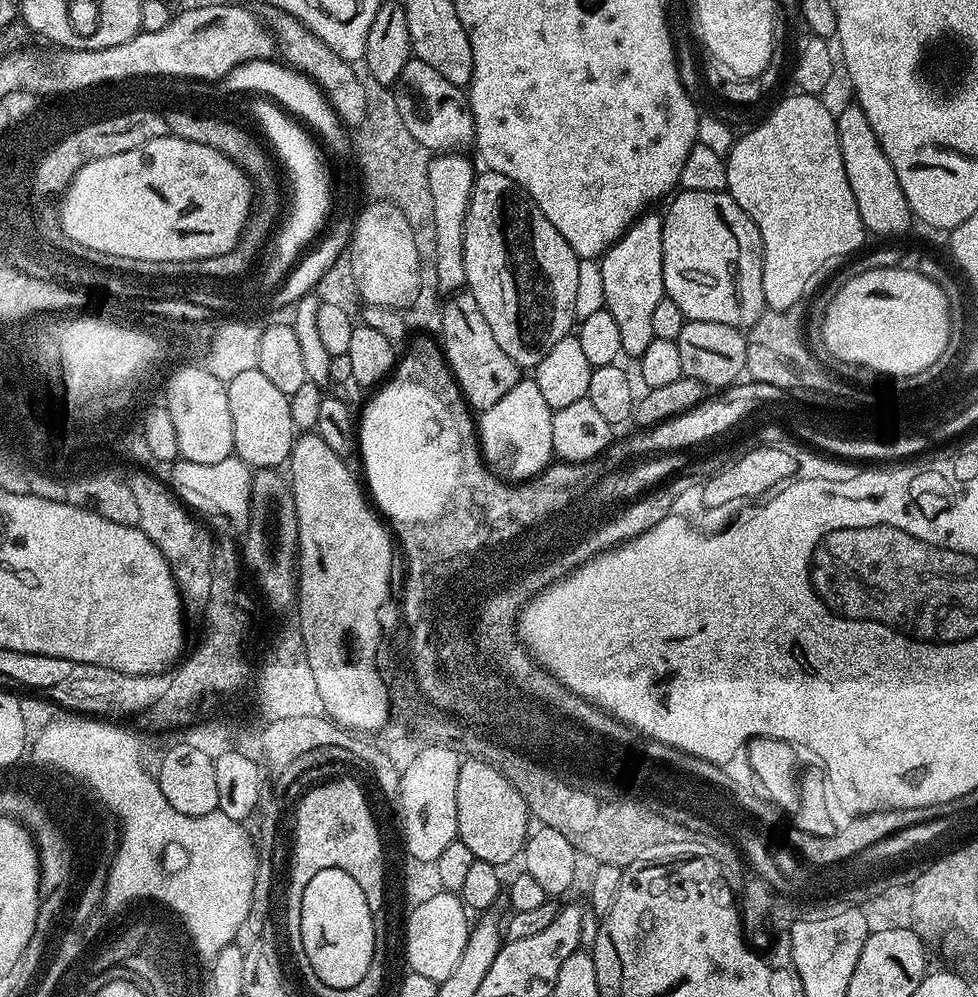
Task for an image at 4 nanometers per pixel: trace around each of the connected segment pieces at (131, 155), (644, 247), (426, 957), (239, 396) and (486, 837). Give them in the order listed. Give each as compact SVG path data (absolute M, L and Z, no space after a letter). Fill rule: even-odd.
M173 134L153 135L136 149L85 164L76 171L58 204L61 230L72 244L118 254L118 258L145 260L154 266L164 260L205 260L234 250L253 207L253 183L243 169L226 154Z
M645 213L607 249L599 263L605 309L613 315L618 325L625 357L638 358L646 354L646 346L656 339L651 317L666 294L662 274L662 225L663 219L657 213Z
M442 891L434 898L415 905L408 916L408 929L404 932L404 952L408 955L407 967L434 981L450 978L454 966L466 950L470 931L469 913L459 895ZM468 915L468 916L467 916Z
M257 367L242 370L242 374L231 377L226 384L230 416L234 422L234 452L252 470L261 468L279 469L292 455L294 429L290 418L288 396L266 378Z
M468 758L458 770L458 826L459 840L466 842L476 860L505 866L524 851L524 841L530 831L528 804L497 768L484 758Z

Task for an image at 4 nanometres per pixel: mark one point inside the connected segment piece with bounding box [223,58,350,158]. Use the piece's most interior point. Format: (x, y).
(303, 95)

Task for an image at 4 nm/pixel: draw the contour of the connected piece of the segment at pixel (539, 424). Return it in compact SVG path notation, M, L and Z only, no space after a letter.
M521 378L494 406L478 416L480 452L489 468L509 482L534 479L553 463L552 409L542 398L535 379Z

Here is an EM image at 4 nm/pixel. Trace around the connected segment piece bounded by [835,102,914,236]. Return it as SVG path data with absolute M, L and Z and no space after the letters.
M849 104L849 108L837 111L835 118L842 150L842 166L846 166L846 178L850 182L850 190L854 190L858 214L862 214L862 222L871 235L873 232L876 236L896 236L914 224L906 194L902 194L902 186L898 186L898 174L894 174L894 166L890 166L890 158L886 158L886 150L882 150L874 130L870 130L866 114L859 104Z

